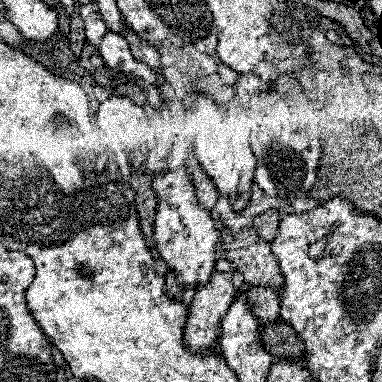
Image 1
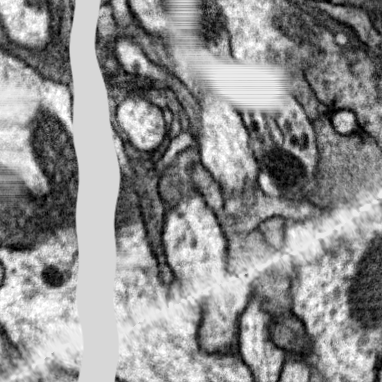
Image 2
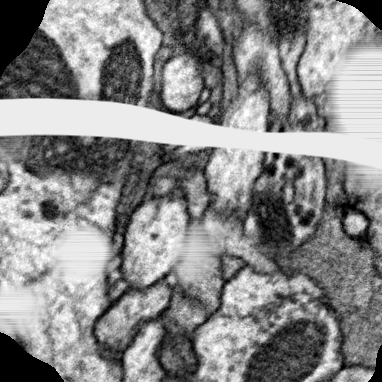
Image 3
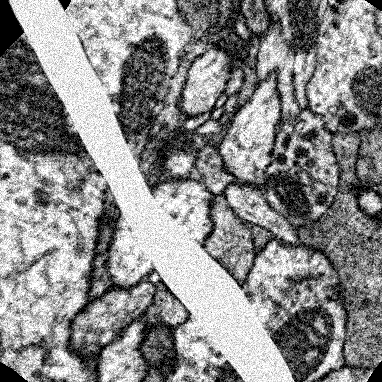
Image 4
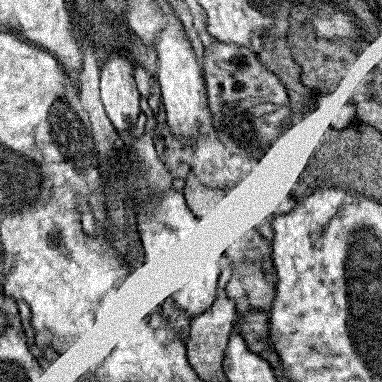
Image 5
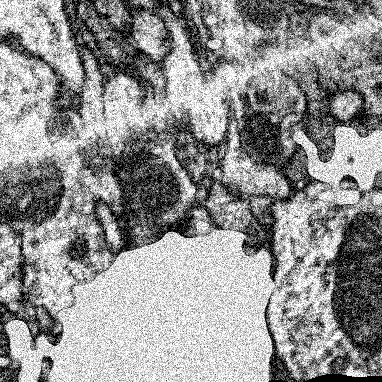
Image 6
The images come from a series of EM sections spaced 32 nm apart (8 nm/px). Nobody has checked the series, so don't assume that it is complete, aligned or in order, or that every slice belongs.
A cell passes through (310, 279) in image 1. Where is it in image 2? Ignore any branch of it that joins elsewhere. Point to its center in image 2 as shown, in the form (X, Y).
(350, 300)

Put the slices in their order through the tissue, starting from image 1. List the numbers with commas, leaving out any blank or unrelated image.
1, 2, 3, 4, 5, 6

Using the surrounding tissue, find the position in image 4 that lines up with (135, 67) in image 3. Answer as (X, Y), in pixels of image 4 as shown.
(158, 66)

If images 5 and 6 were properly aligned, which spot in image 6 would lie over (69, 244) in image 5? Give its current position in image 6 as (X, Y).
(93, 257)

